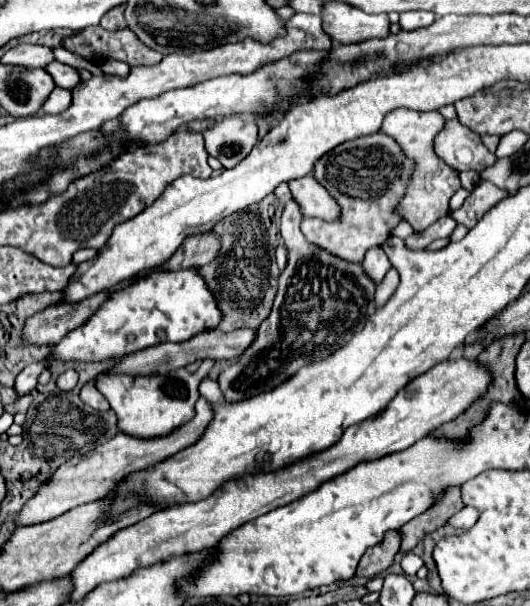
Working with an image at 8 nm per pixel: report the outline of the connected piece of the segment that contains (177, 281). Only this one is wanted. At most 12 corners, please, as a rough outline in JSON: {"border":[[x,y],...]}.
{"border":[[195,269],[105,301],[51,359],[103,361],[217,325]]}

